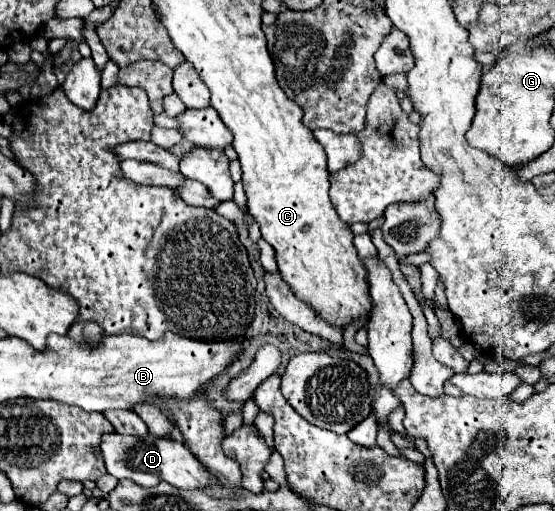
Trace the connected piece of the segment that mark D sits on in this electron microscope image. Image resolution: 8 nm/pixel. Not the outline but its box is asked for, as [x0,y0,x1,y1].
[100,433,214,489]

